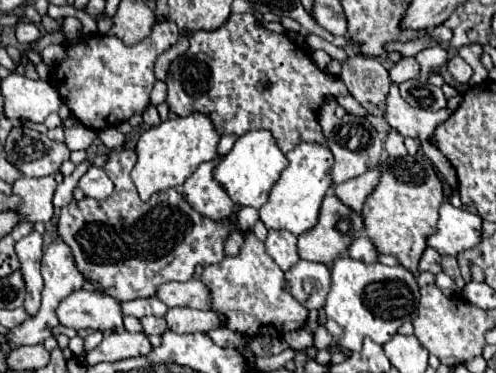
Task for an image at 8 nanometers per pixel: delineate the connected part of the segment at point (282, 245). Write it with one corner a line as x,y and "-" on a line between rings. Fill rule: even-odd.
269,230
265,240
267,254
281,270
289,270
297,260
297,238
287,230

